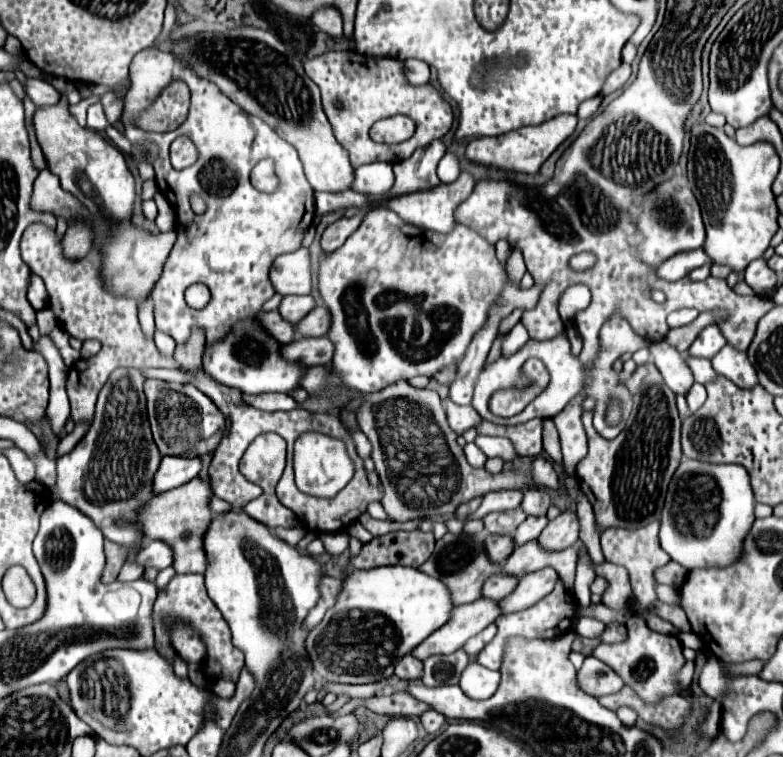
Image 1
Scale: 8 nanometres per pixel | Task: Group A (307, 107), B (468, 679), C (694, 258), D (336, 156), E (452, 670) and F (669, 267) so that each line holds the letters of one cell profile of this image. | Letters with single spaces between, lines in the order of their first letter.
A D
B
C F
E

